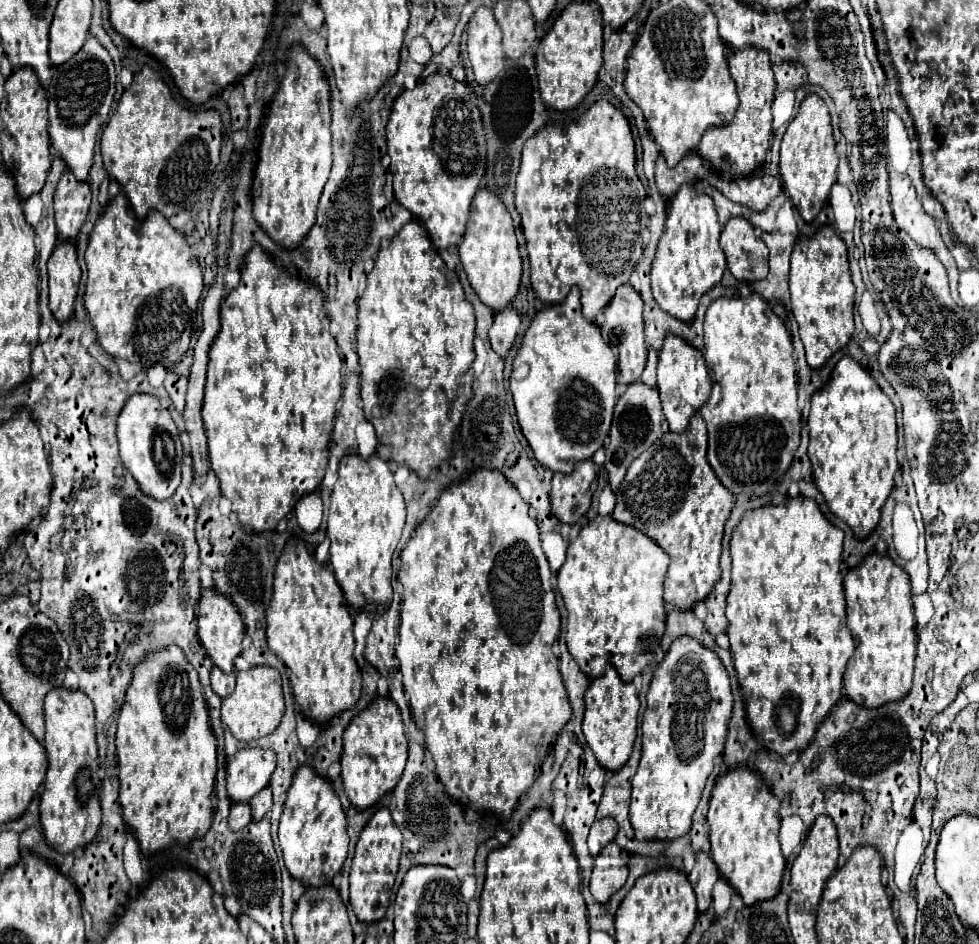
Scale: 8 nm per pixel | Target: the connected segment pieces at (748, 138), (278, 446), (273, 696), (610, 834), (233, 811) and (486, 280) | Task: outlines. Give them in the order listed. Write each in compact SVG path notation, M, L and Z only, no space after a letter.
M744 48L738 52L732 52L728 58L730 74L738 88L740 106L734 114L734 120L720 128L710 128L698 146L698 154L710 162L710 166L718 172L726 172L732 178L744 178L754 174L756 168L764 164L766 152L770 148L772 138L772 102L776 92L774 72L770 66L770 58L766 50L760 48Z
M260 246L248 252L240 272L240 286L222 302L220 316L222 330L210 348L202 406L210 466L240 526L250 532L268 532L294 510L304 494L316 492L324 478L336 404L342 396L340 370L344 364L330 334L330 320L326 318L320 290L278 270Z
M254 666L248 672L238 672L236 688L222 700L222 724L230 728L238 740L256 740L276 730L284 714L280 672L272 666Z
M602 818L596 820L590 828L590 836L588 836L588 850L592 856L596 856L608 842L614 840L618 832L618 824L612 818Z
M234 804L230 808L230 818L228 818L230 830L242 830L244 826L250 824L250 820L252 820L252 814L248 804Z
M490 190L476 192L464 242L458 246L458 252L462 266L468 274L468 280L478 298L494 312L498 312L500 308L508 308L520 288L522 258L518 252L518 240L510 212L494 192Z

